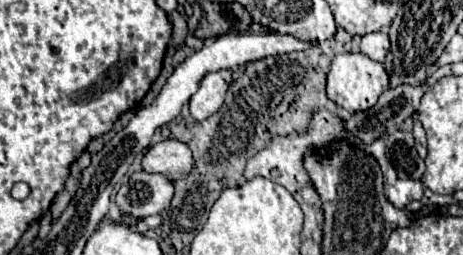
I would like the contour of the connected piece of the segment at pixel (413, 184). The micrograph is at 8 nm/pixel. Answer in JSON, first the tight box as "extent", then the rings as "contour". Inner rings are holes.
{"extent":[386,179,424,209],"contour":[[[398,179],[386,191],[390,203],[394,207],[398,207],[398,209],[404,209],[406,205],[410,205],[416,199],[422,199],[422,193],[424,193],[422,183],[420,181],[414,181],[414,179]]]}

